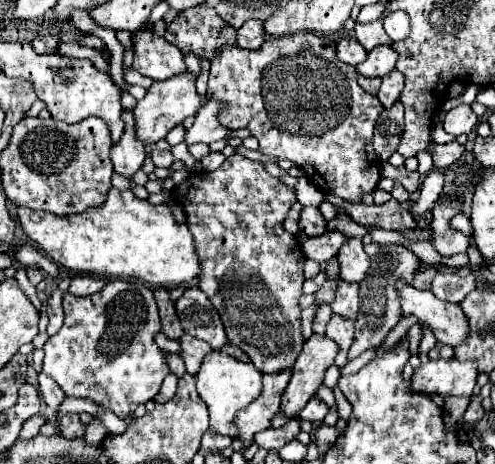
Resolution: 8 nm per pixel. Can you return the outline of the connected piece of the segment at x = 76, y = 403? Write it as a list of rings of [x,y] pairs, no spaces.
[[[66,397],[66,399],[58,406],[57,410],[62,413],[90,413],[93,417],[98,415],[98,406],[88,399]]]

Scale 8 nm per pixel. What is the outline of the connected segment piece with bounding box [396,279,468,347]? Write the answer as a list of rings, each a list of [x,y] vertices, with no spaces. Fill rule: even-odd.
[[[402,279],[396,281],[396,293],[400,299],[402,317],[414,315],[420,323],[426,323],[440,343],[456,347],[466,339],[468,325],[458,305],[438,299],[432,291],[414,289]]]

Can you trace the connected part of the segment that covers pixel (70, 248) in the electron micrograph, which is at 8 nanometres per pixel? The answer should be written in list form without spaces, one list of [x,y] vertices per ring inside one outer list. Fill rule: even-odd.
[[[110,189],[108,199],[98,209],[88,209],[82,215],[58,217],[48,211],[18,209],[24,233],[50,255],[50,259],[66,269],[102,279],[136,277],[152,287],[186,285],[200,277],[200,259],[192,235],[186,225],[174,221],[168,205],[150,205],[138,199],[130,189]]]

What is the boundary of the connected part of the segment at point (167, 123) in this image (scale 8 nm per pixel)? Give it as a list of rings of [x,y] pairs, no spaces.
[[[184,71],[180,75],[170,77],[168,81],[154,81],[152,87],[146,91],[144,99],[138,101],[134,107],[136,117],[136,135],[144,143],[154,143],[166,137],[166,133],[182,123],[188,115],[196,115],[196,111],[208,101],[208,93],[200,95],[196,89],[196,75],[192,71]]]

